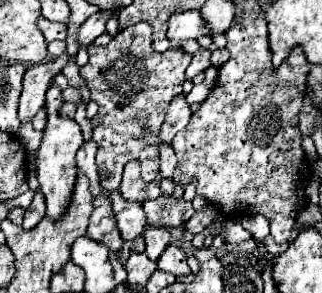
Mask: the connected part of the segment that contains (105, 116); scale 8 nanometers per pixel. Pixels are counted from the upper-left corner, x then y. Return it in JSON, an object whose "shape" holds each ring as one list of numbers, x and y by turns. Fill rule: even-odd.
{"shape":[[138,22,134,26,122,28,108,46,88,46,88,54,90,60,86,66,82,66,82,76,86,76,86,86,90,88,90,100,94,100,100,108,98,114,92,118,92,138,98,144,98,152,96,152,96,166,98,166,98,178,100,178,100,186,106,190,116,190,120,180,122,180,122,168,126,162,130,160,140,160,142,164,142,178,146,182,152,182,158,174,158,132,162,126,162,120,166,116,166,108,170,104,170,100,178,94,182,94,182,82,186,80,184,70,190,64,192,56,184,54,180,48,168,48,168,52,154,52,152,50,152,28,146,22],[144,126,150,128,146,140,142,140,142,132]]}

